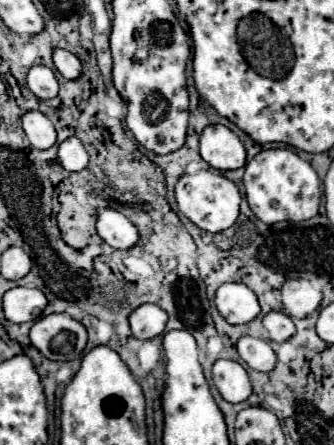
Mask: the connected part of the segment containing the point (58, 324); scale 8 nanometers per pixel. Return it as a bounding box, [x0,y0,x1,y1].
[30,314,88,360]

